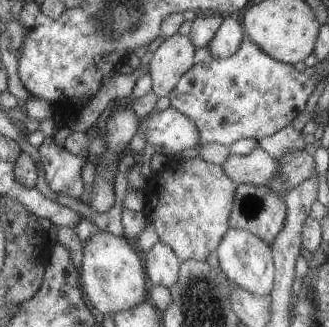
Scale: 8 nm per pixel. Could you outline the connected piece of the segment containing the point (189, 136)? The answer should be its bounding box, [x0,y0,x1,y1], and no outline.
[138,107,200,154]

